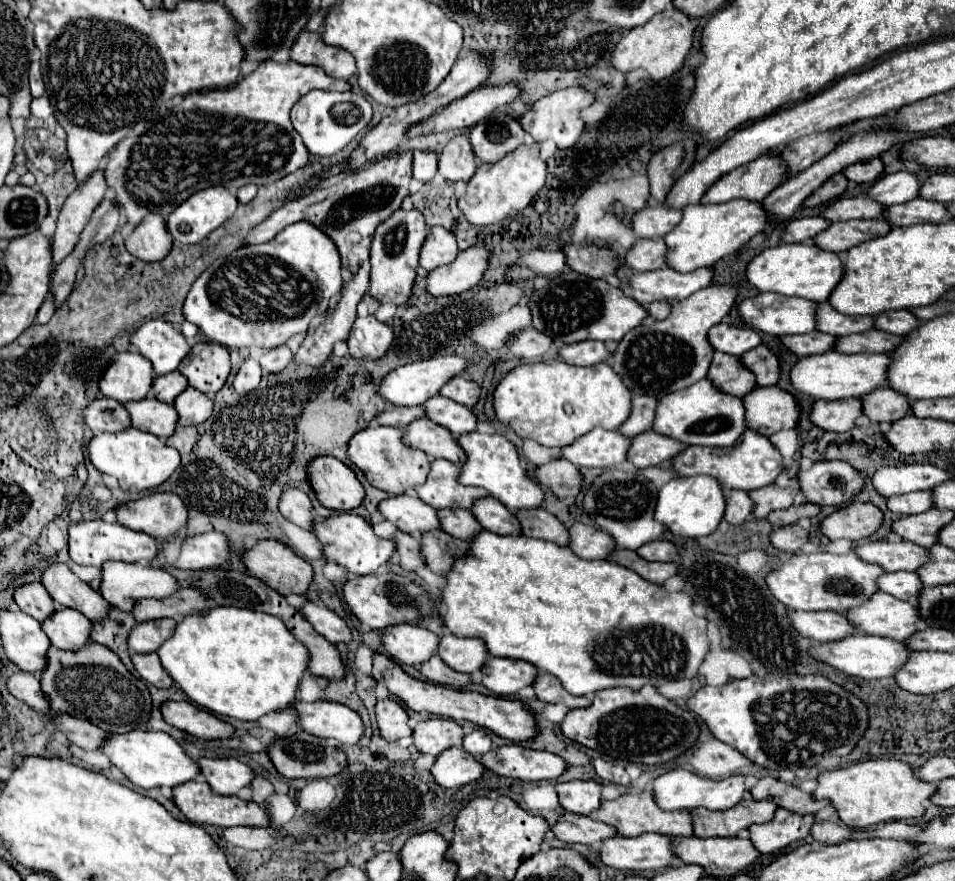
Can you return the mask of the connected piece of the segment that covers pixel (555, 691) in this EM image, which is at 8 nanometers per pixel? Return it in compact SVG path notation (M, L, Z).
M540 673L534 681L534 691L536 691L536 697L544 703L564 703L568 705L570 709L576 709L576 707L588 707L592 705L592 699L590 697L576 697L576 695L570 695L562 683L550 675L550 673Z

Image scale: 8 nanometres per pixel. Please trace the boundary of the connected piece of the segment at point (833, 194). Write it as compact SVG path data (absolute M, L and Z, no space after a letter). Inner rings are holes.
M836 173L836 175L834 175L834 183L832 183L832 179L826 181L826 185L822 185L822 189L816 189L816 191L804 201L804 205L806 205L806 207L822 207L822 205L830 203L832 199L838 199L838 197L846 191L846 185L848 185L846 177L844 177L842 173Z

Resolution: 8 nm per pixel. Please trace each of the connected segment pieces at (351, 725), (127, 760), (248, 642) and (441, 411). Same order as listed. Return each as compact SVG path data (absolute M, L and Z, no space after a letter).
M314 701L314 703L294 703L298 715L300 715L300 725L304 731L316 735L316 737L334 737L340 743L354 745L360 741L364 735L364 723L362 717L334 701Z
M134 729L124 735L110 735L106 743L102 745L102 751L108 755L110 763L116 765L126 777L142 787L142 789L152 789L152 787L176 787L186 781L192 781L200 775L198 761L194 761L168 733L164 731L142 731Z
M214 607L206 613L184 617L170 641L158 649L158 657L174 683L200 707L216 715L234 717L240 721L256 721L262 715L284 709L296 701L296 689L308 669L308 649L286 629L286 625L268 613L240 609L240 607Z
M442 395L426 401L426 417L436 421L438 425L446 427L454 437L476 431L476 423L478 423L476 415L470 409L466 409L460 403L446 399Z

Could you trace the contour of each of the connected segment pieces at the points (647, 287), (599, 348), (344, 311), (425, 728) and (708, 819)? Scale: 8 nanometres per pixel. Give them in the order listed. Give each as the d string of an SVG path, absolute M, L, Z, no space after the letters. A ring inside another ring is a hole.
M670 267L658 271L636 273L630 281L634 289L634 299L640 305L650 305L654 301L682 301L702 287L708 287L714 277L714 267L702 267L690 273L680 273Z
M580 341L580 343L570 343L560 349L562 361L570 365L596 365L602 361L610 359L610 351L602 341Z
M362 265L362 267L358 269L358 273L354 275L352 283L348 283L348 285L342 289L342 299L338 301L338 307L336 307L334 315L332 315L332 317L326 317L326 321L314 331L314 335L312 335L312 337L306 337L306 339L302 341L298 353L296 353L294 359L292 359L296 365L308 365L308 367L318 369L318 367L322 367L322 365L328 361L328 357L332 355L334 345L348 339L348 333L350 333L352 323L354 323L354 319L356 319L356 305L360 303L362 295L364 295L366 289L368 289L368 277L370 277L370 267L368 267L368 265Z
M428 719L414 727L414 745L420 753L440 755L450 747L462 747L464 731L452 719Z
M744 799L738 805L726 811L708 811L708 809L692 809L692 827L696 837L734 837L740 829L746 829L754 823L766 823L774 817L776 805L772 801L756 801Z

